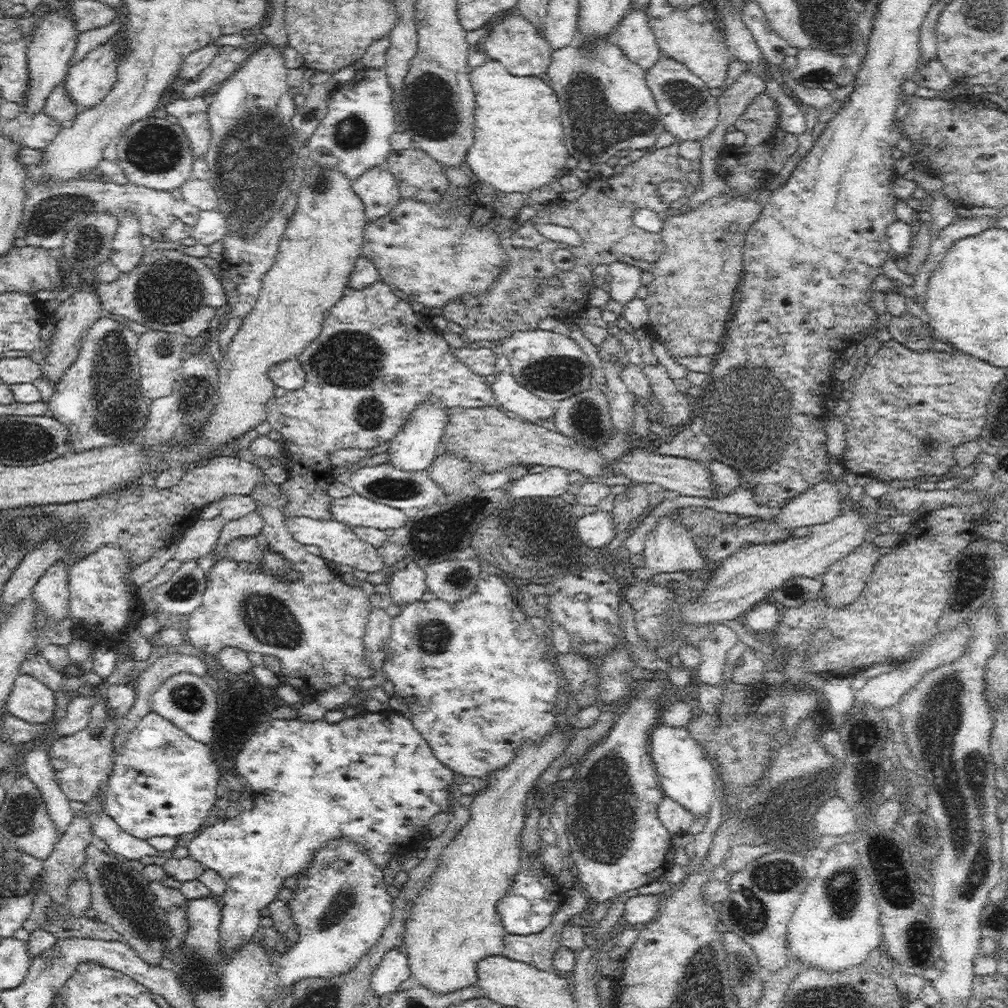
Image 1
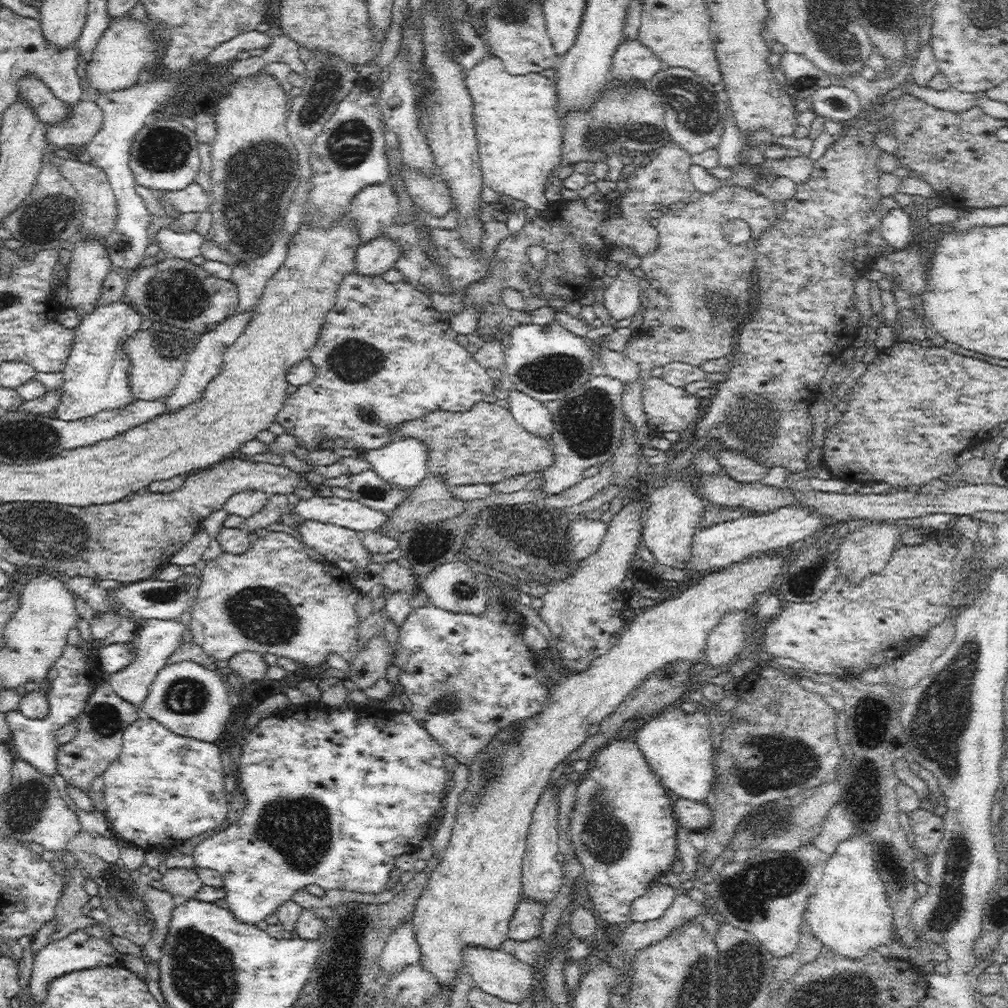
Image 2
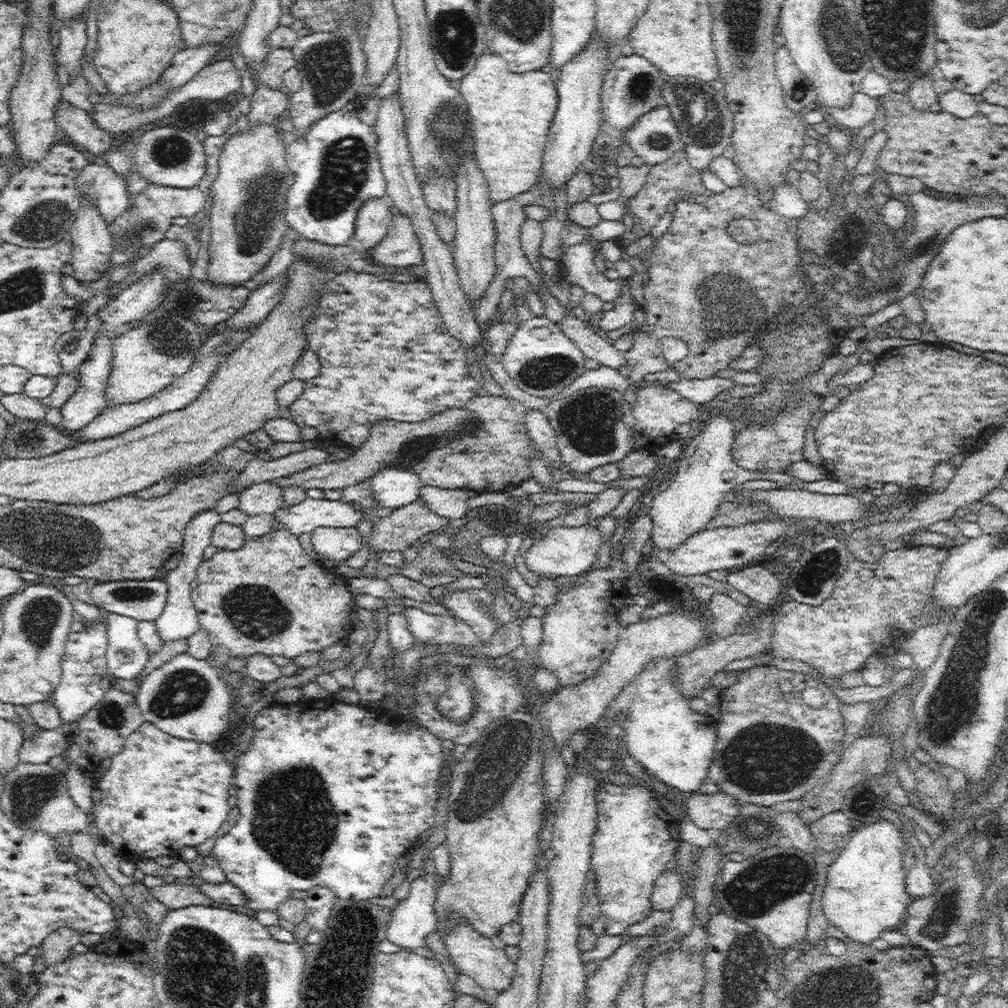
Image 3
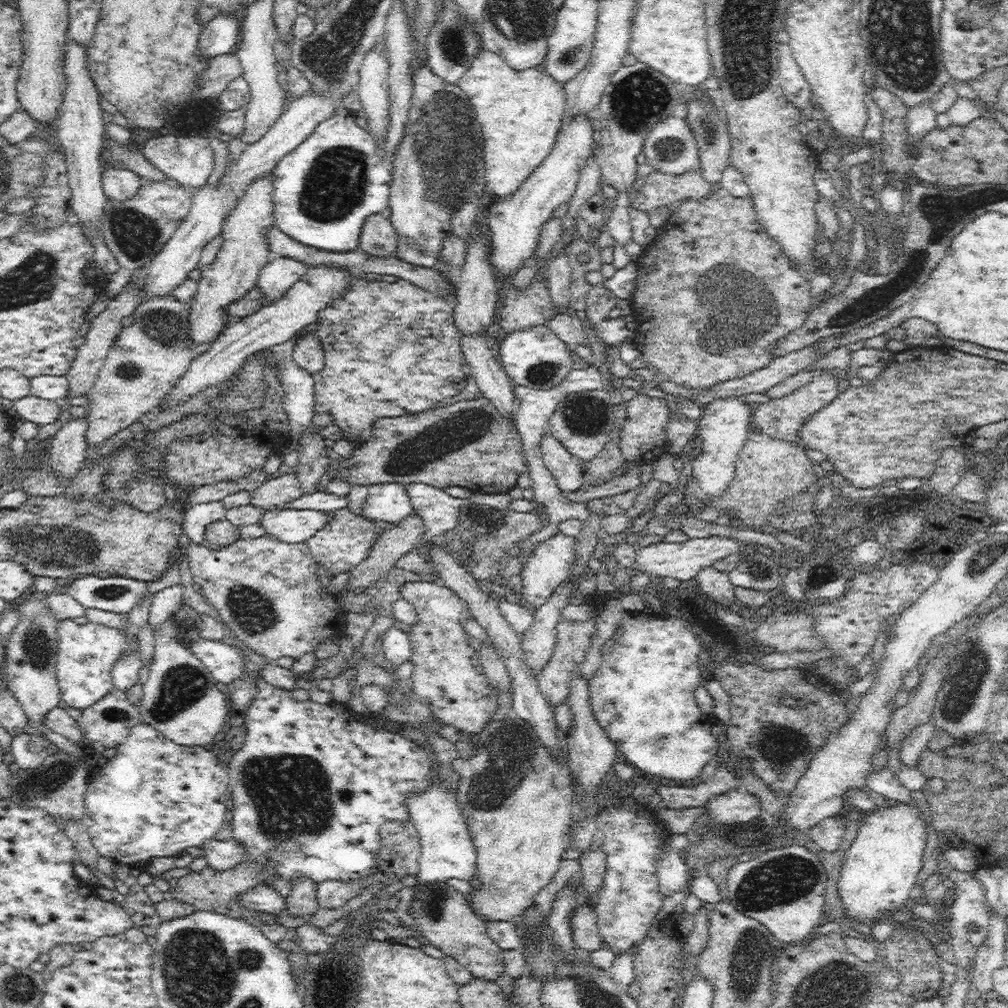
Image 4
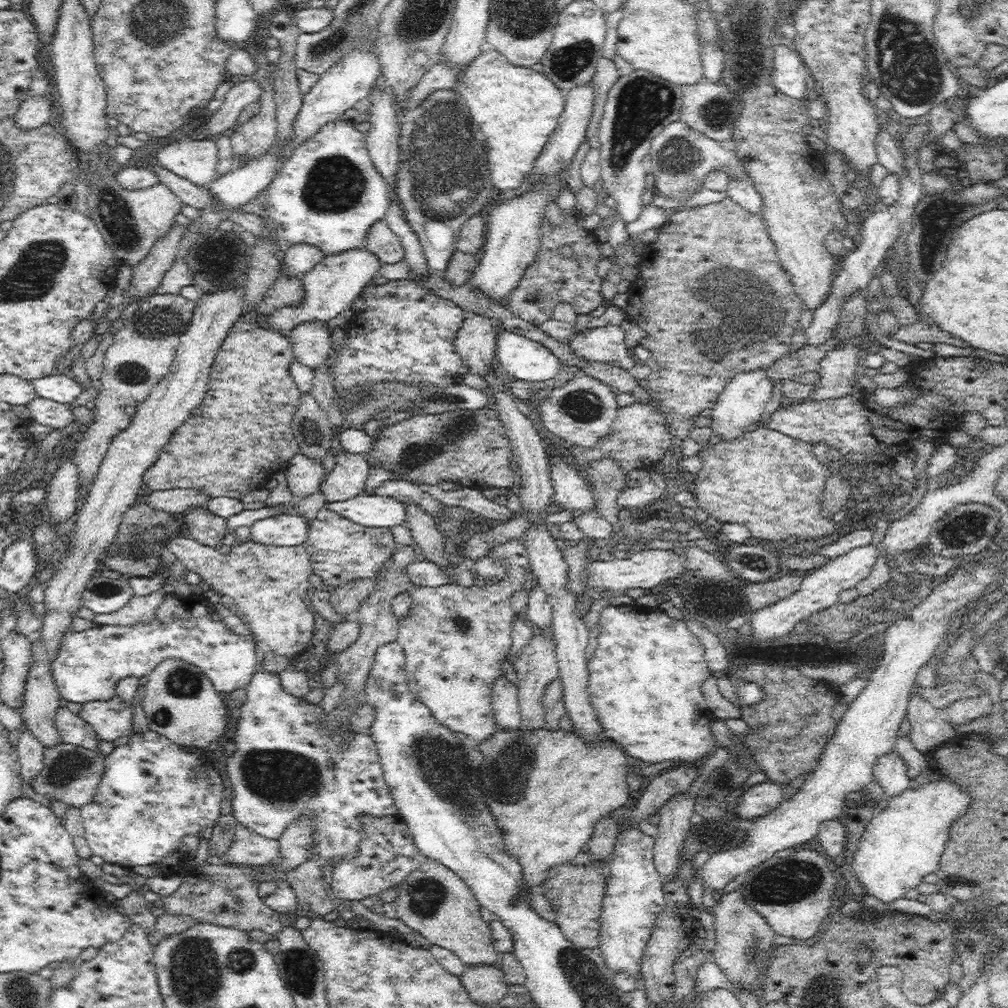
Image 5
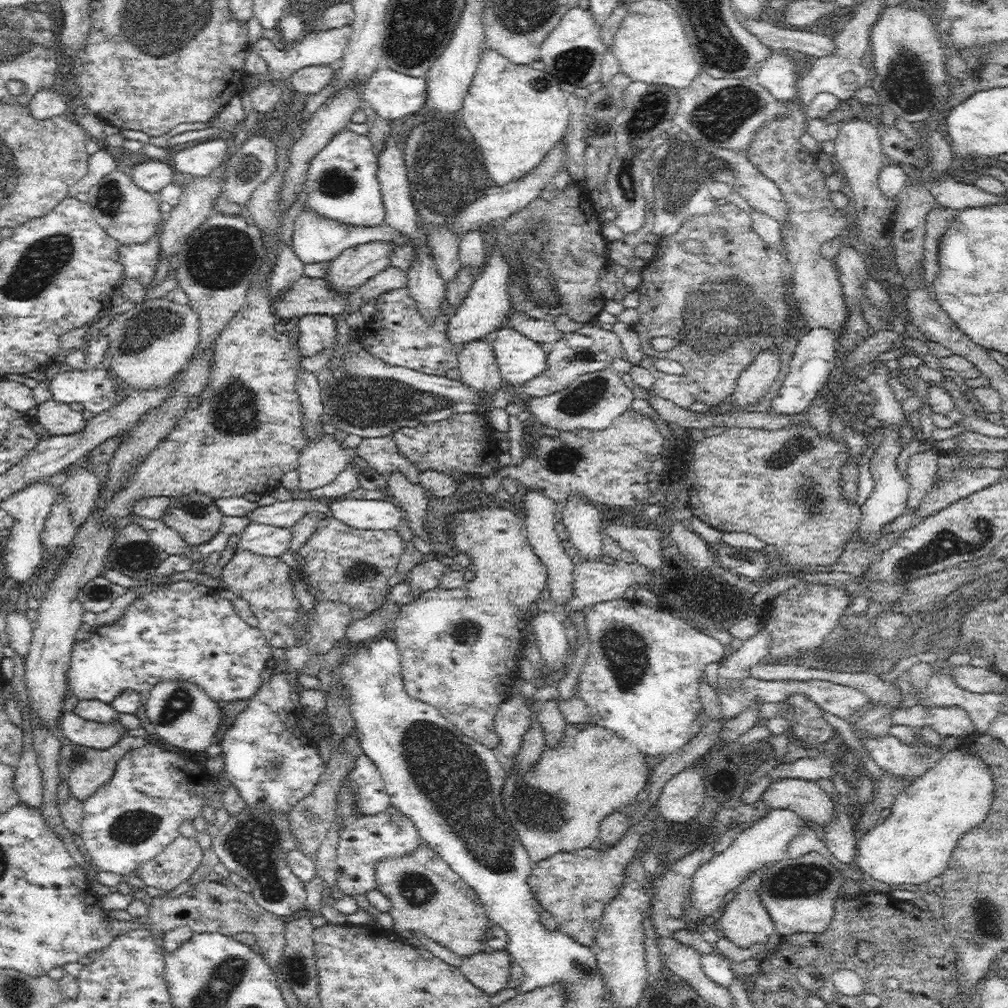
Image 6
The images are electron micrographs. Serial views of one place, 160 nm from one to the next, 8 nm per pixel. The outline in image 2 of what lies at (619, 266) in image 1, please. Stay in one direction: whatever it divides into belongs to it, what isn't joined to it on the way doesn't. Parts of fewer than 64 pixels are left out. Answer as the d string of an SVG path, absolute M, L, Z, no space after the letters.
M626 263L617 264L621 271L606 288L603 304L615 321L630 318L640 308L639 273L627 267Z

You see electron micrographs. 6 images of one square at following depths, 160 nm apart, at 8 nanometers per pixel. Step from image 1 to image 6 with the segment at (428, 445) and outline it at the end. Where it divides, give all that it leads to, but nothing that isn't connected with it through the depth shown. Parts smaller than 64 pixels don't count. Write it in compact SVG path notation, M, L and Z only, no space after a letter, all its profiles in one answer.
M336 499L328 502L329 515L356 529L396 529L403 511L396 503L382 500Z

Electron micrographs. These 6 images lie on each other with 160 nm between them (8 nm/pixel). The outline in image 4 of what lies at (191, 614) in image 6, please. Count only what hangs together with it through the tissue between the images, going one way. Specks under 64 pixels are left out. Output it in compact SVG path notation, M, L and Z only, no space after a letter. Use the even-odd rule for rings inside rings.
M72 619L61 620L56 625L59 636L56 675L61 699L69 708L84 710L104 698L113 687L111 671L124 650L140 650L137 637L126 635L120 629L88 622L77 624ZM199 634L188 647L223 686L234 682L246 672L244 654L234 645L224 644L221 640L204 639Z

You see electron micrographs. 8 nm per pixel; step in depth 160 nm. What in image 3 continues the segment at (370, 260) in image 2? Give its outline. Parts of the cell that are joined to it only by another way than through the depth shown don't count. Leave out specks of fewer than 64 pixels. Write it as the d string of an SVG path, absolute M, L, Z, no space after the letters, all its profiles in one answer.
M395 212L392 217L392 224L388 227L386 236L382 238L382 242L374 246L374 248L366 249L368 257L378 263L378 265L384 265L384 267L408 267L418 266L423 264L422 260L422 247L420 247L420 241L416 237L414 227L412 227L412 221L410 217L404 215L404 213Z

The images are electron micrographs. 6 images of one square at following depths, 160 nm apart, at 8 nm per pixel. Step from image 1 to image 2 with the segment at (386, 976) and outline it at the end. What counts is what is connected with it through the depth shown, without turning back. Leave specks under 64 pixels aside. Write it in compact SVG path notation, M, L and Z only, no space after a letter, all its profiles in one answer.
M412 918L400 923L387 938L378 960L383 973L388 976L405 966L416 964L420 958L420 945L416 943Z

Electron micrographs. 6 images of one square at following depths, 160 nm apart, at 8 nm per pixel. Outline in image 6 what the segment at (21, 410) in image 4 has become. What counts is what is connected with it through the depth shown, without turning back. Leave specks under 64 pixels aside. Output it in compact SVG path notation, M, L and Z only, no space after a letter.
M48 400L35 407L37 420L52 435L80 432L87 420L82 411L72 410L65 402Z

